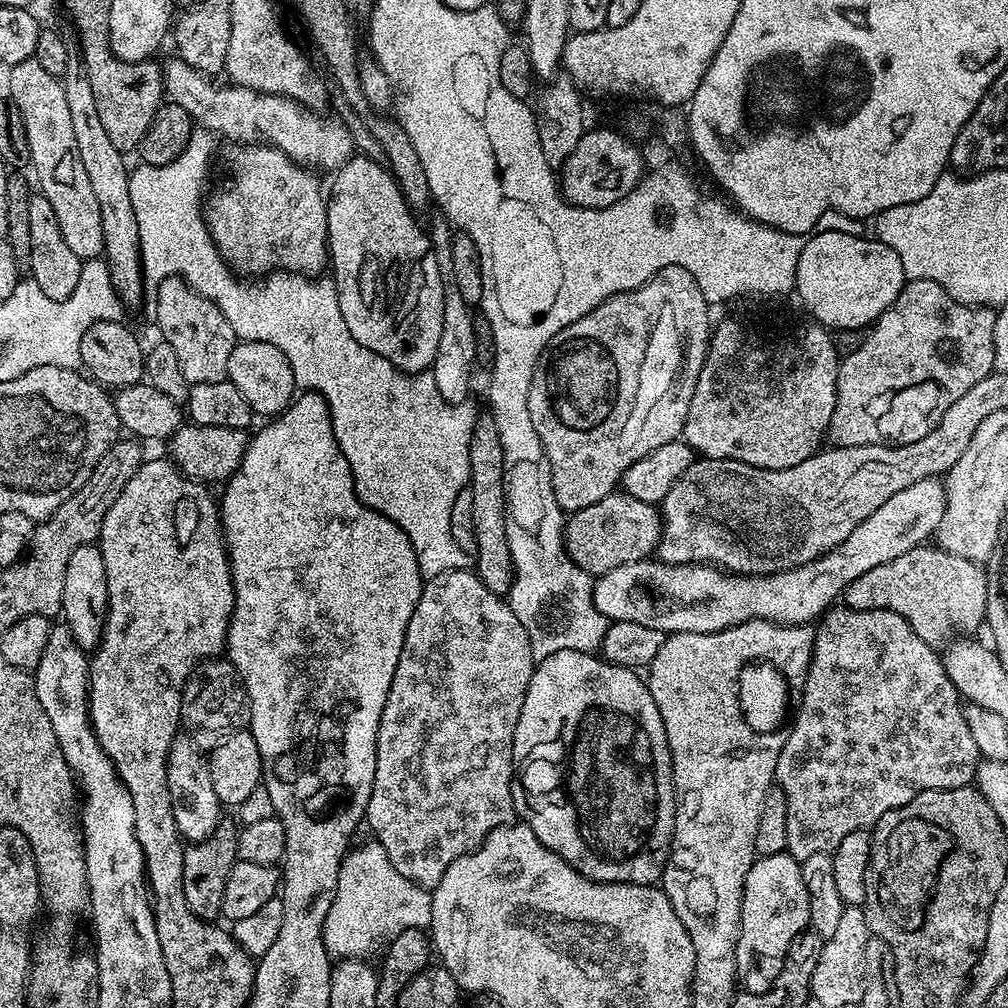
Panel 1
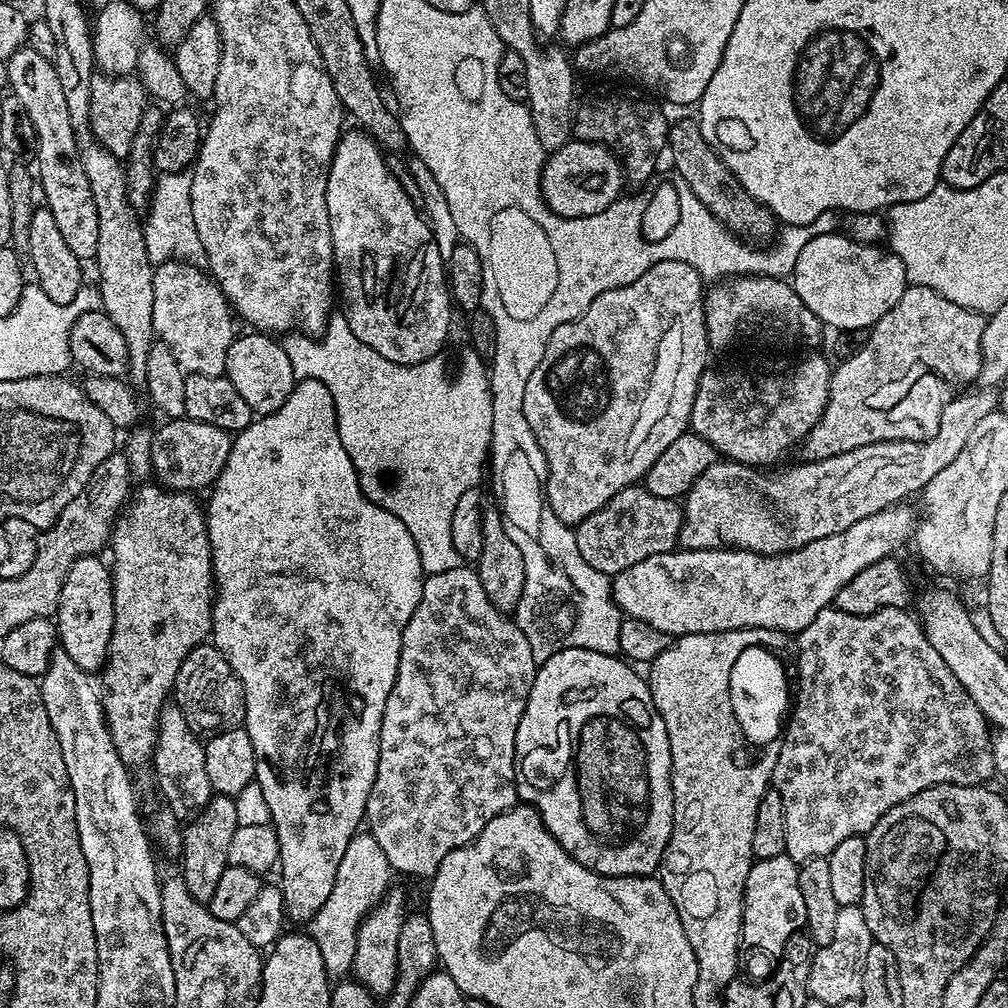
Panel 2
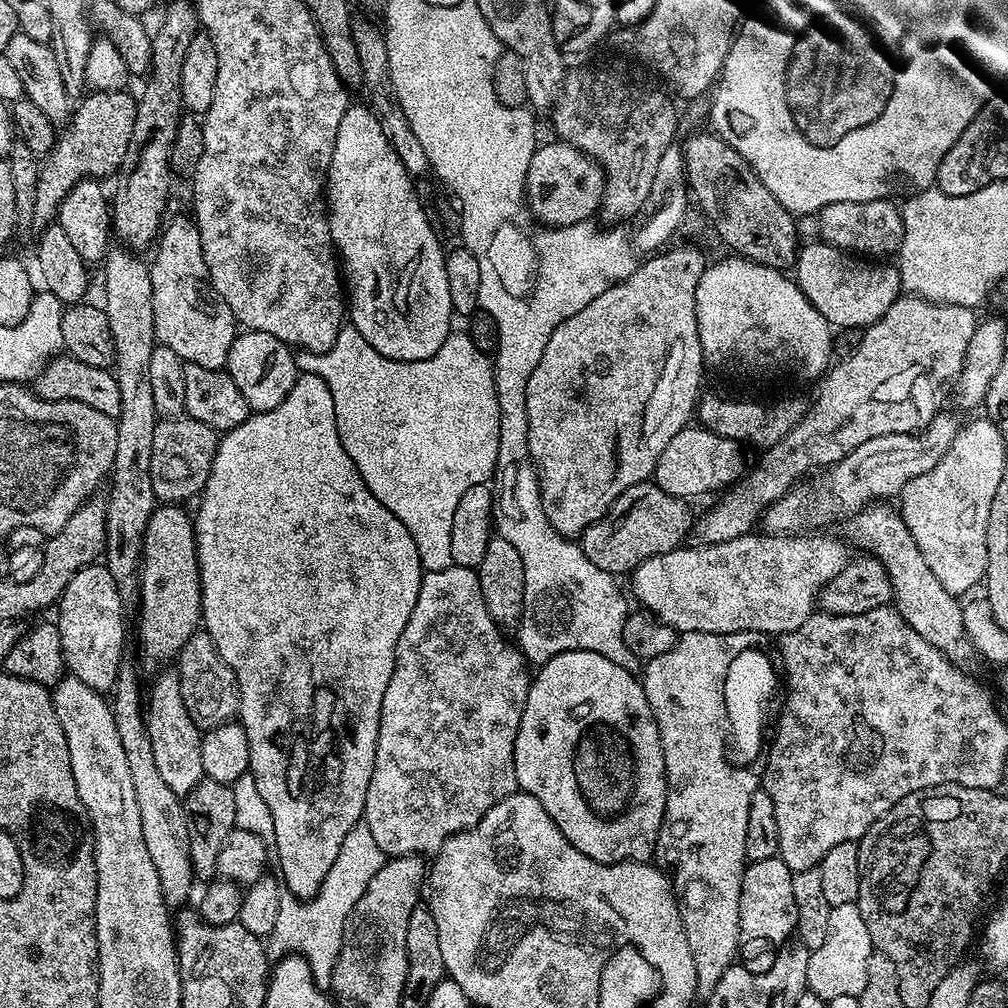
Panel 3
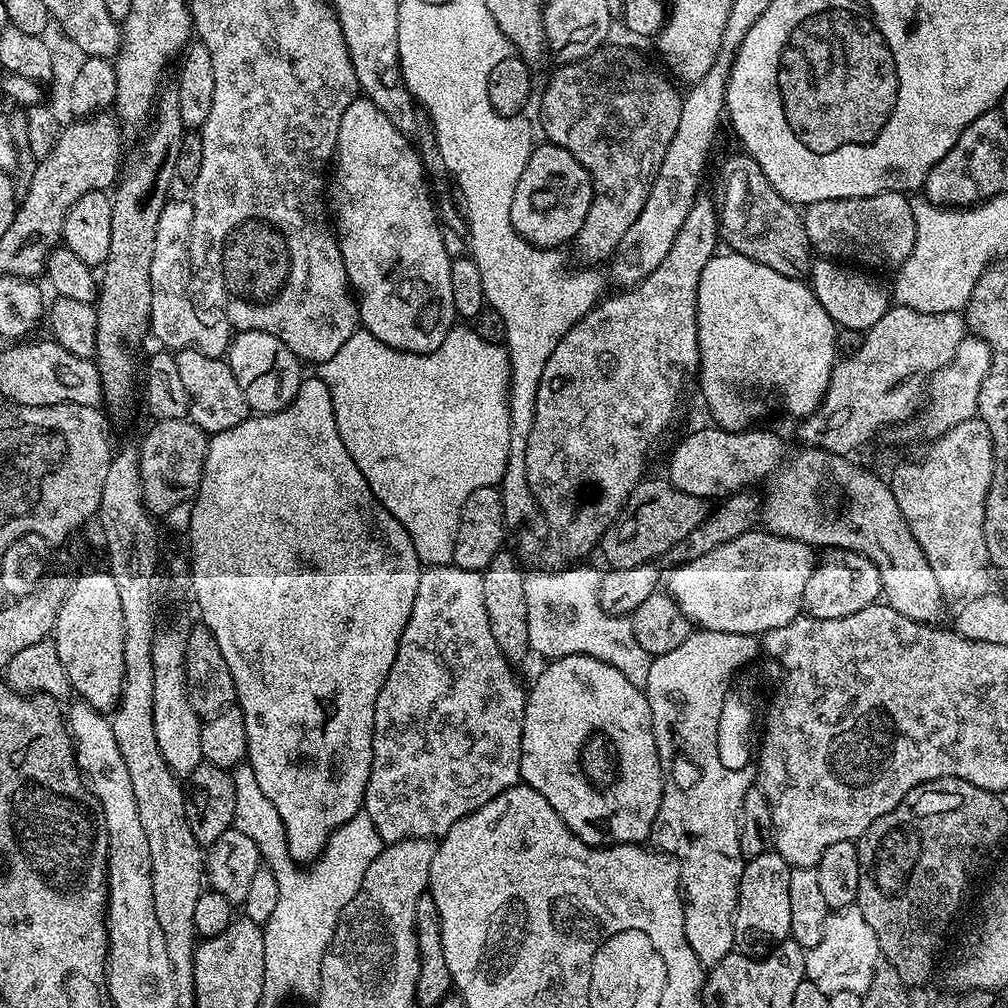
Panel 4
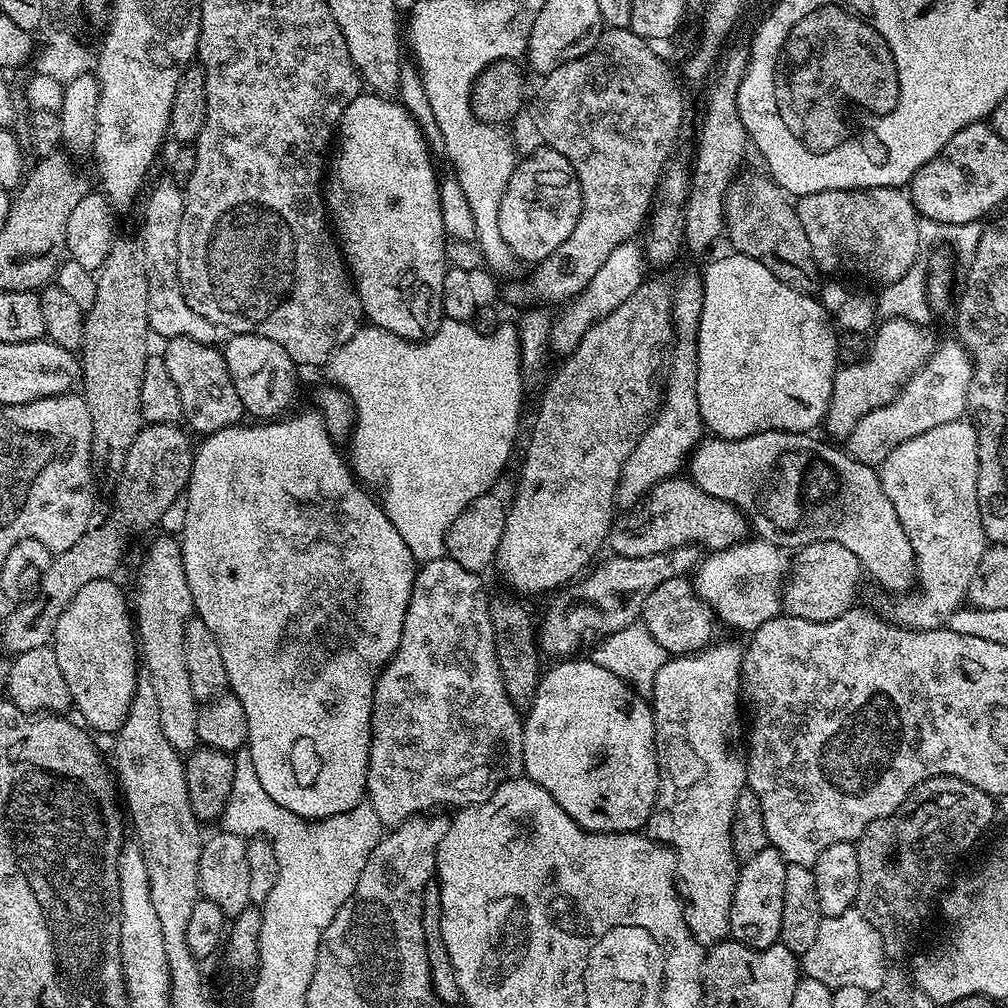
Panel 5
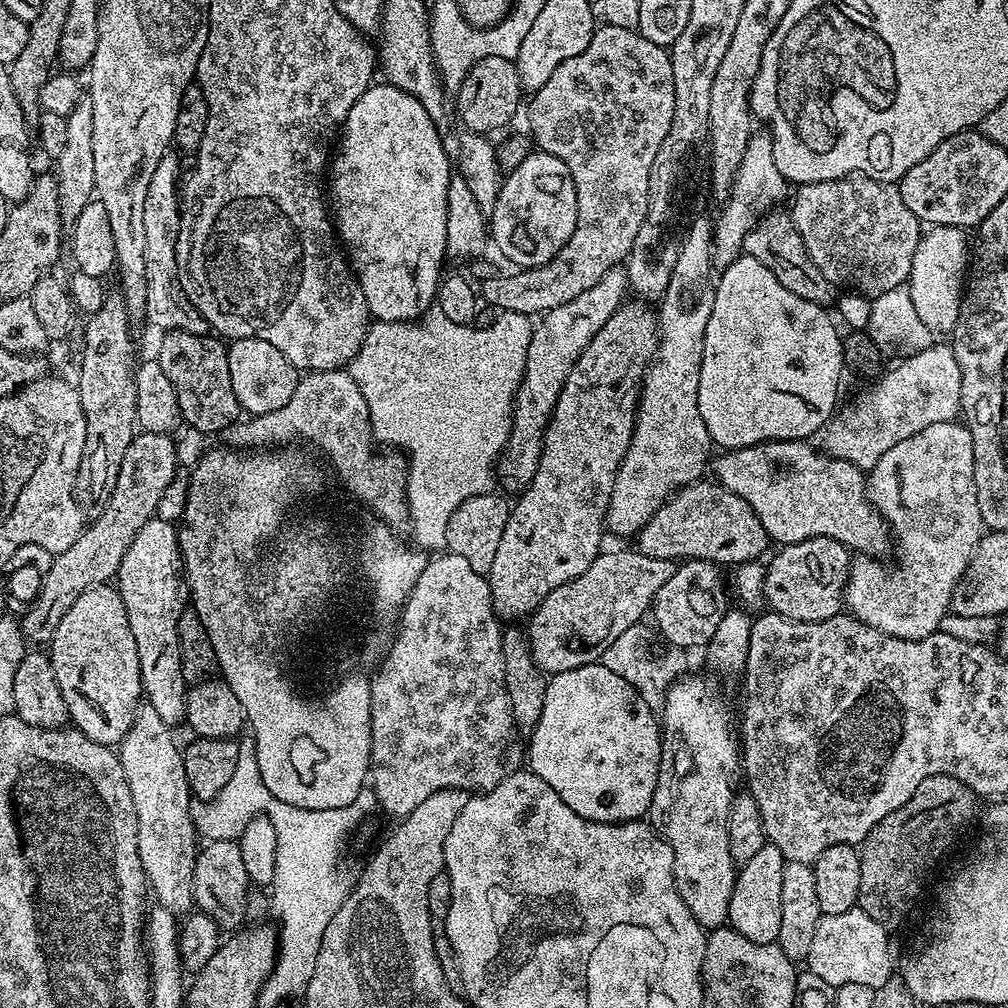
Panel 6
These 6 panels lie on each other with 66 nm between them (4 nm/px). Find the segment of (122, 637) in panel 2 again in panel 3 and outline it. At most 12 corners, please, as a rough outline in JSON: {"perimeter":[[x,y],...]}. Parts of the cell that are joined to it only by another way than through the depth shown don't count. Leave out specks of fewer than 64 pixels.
{"perimeter":[[152,509],[136,636],[148,664],[175,661],[201,627],[196,525]]}

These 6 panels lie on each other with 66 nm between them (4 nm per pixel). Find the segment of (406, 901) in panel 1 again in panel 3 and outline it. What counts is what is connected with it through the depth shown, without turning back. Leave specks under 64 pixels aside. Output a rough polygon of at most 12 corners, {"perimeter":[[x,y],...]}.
{"perimeter":[[356,824],[312,901],[281,893],[269,959],[329,989],[348,918],[385,859]]}

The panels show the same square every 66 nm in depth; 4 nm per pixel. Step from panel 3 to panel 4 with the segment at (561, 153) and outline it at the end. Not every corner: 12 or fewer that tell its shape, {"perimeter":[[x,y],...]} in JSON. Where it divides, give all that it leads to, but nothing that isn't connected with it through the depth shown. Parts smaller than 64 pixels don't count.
{"perimeter":[[547,142],[514,186],[510,222],[537,248],[575,241],[592,176]]}

